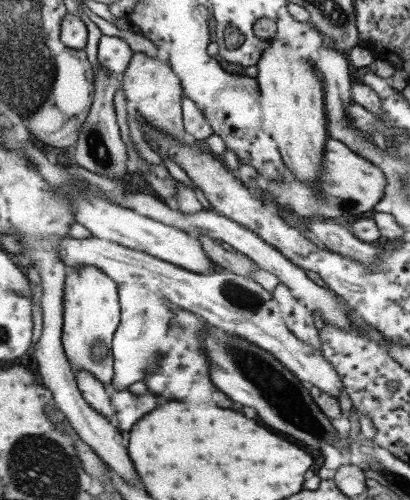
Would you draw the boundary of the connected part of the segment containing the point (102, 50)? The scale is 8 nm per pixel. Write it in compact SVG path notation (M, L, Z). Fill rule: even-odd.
M102 35L98 42L98 62L112 73L124 72L134 52L124 39Z

